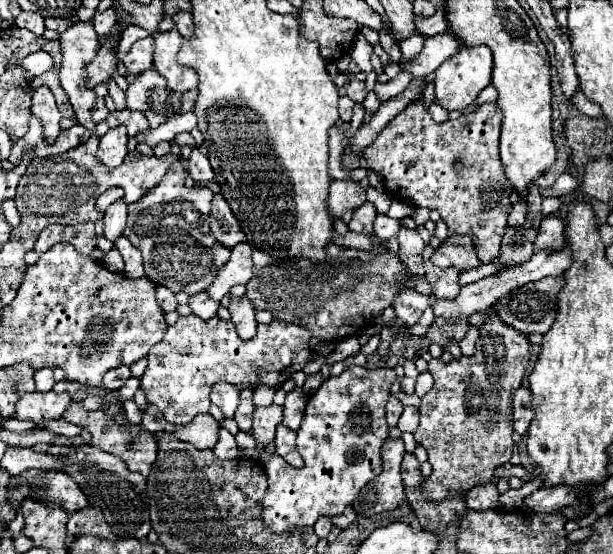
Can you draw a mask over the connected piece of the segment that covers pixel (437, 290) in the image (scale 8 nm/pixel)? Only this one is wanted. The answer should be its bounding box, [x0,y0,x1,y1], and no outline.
[424,261,460,299]

